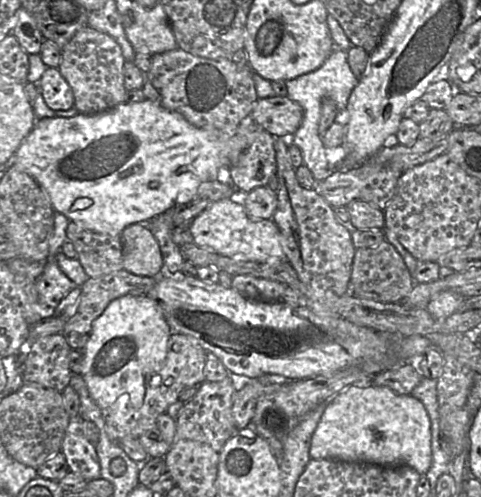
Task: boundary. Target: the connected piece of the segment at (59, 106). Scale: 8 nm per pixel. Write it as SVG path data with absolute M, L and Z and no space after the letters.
M48 67L42 74L38 87L46 105L51 110L66 111L74 106L72 88L58 68Z

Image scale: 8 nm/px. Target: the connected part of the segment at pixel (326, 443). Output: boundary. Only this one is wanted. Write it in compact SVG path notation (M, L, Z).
M354 386L343 389L325 408L312 435L311 459L332 459L378 466L406 465L426 476L432 464L431 422L423 403L409 395L400 395L386 386Z

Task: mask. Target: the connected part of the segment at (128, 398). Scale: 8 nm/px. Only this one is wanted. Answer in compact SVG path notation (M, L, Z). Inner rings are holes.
M124 295L113 300L104 312L93 322L89 341L86 345L82 377L88 387L89 394L93 401L103 413L114 412L113 422L105 423L111 439L120 441L126 436L140 437L138 432L145 431L160 414L165 413L165 406L178 401L182 391L160 392L159 386L152 385L153 372L160 370L167 357L168 341L171 335L170 327L164 317L159 303L146 295ZM149 386L148 397L158 397L151 412L141 412L139 407L145 405L145 392Z

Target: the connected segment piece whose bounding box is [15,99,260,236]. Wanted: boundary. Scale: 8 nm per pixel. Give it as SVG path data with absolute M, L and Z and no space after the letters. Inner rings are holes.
M148 99L137 103L124 102L116 105L112 109L100 113L79 113L72 117L36 119L34 128L15 152L15 165L18 165L19 169L31 175L45 189L54 211L63 214L69 221L74 221L76 224L88 230L109 234L111 236L120 236L122 231L131 224L151 220L153 217L165 211L170 211L177 205L189 202L196 194L201 183L216 180L218 171L221 167L230 168L231 165L236 163L240 153L248 148L255 140L257 129L260 128L255 125L252 118L245 118L232 137L218 137L193 126L181 114L164 108L160 102L153 102ZM81 197L89 198L91 200L91 205L86 209L71 210L73 202Z

